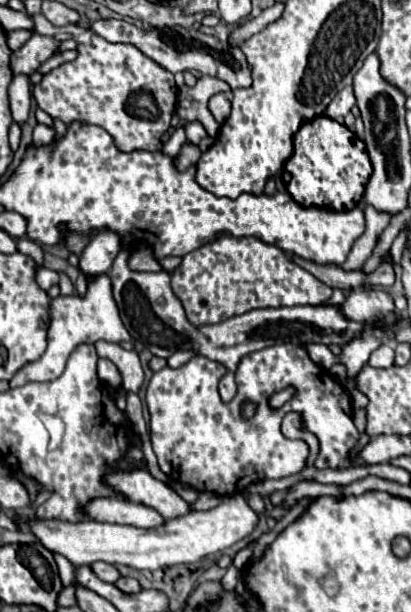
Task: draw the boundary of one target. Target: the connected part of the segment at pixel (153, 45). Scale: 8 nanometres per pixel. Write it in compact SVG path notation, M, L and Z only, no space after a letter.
M107 19L107 21L95 21L91 25L91 31L101 35L103 39L111 43L131 43L137 49L141 49L145 55L149 55L153 61L163 65L167 71L177 73L177 71L187 71L187 69L197 69L199 73L217 77L225 81L231 89L245 89L251 87L251 67L247 63L245 53L237 45L223 45L217 37L203 35L203 33L189 33L185 29L167 29L167 31L151 31L145 33L137 29L135 25L119 19Z

